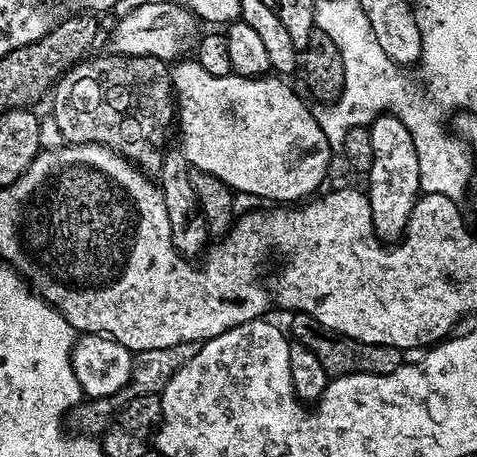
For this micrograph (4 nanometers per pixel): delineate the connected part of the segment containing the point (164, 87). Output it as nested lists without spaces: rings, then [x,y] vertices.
[[[107,53],[106,58],[83,60],[66,71],[52,90],[54,122],[67,143],[95,142],[129,158],[139,170],[154,176],[162,169],[162,156],[167,145],[170,121],[176,118],[175,93],[171,87],[171,67],[156,56],[128,56]]]

